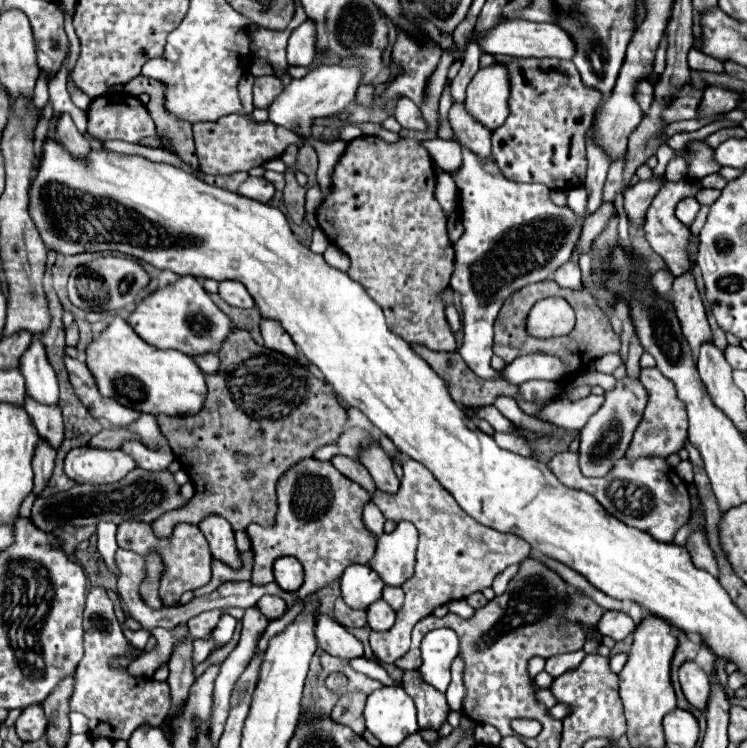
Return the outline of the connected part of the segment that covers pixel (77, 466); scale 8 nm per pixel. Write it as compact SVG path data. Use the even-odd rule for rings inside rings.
M74 448L64 460L66 474L78 484L112 484L136 468L136 460L122 450Z

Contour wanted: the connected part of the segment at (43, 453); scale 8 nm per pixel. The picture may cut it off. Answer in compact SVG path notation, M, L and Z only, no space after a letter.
M40 440L36 446L34 460L32 460L32 468L34 468L34 490L32 490L32 494L34 496L40 496L40 492L48 486L48 480L50 480L52 470L54 470L54 458L56 458L56 452L48 444L44 444L44 440Z

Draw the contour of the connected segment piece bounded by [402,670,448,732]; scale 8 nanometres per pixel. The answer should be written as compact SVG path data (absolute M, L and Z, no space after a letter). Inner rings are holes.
M418 670L404 672L404 690L408 696L412 696L416 710L418 710L418 726L420 730L440 730L444 720L448 718L448 704L446 696L438 692L436 688L422 682Z

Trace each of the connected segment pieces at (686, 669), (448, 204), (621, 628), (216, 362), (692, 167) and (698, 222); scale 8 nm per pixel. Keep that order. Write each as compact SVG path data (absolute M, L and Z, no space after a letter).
M686 662L680 668L680 684L682 684L686 700L694 708L704 712L708 696L710 696L710 678L708 678L708 674L698 664Z
M438 174L436 182L436 200L444 208L446 214L452 214L458 206L458 188L450 174Z
M604 612L602 620L598 622L598 632L602 636L610 636L614 640L624 640L634 628L636 628L636 624L624 612Z
M206 354L206 356L194 356L194 362L200 366L200 370L204 374L214 374L220 366L220 358L216 354Z
M694 140L686 146L688 152L692 152L692 158L688 160L688 180L702 180L708 174L718 172L722 166L714 160L714 148L704 144L704 140Z
M702 205L693 224L690 226L690 231L693 235L698 236L700 233L700 230L703 228L707 215L709 212L710 207L706 205Z

